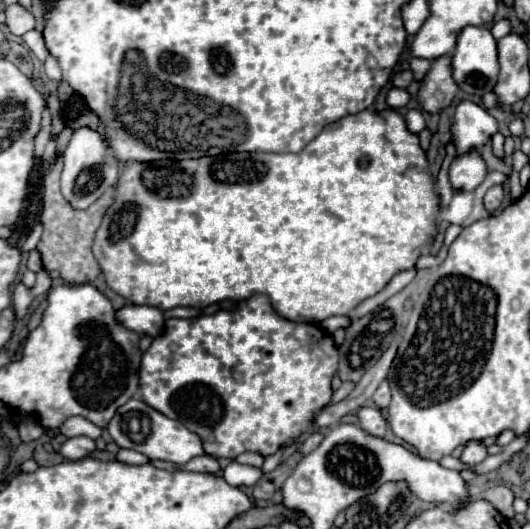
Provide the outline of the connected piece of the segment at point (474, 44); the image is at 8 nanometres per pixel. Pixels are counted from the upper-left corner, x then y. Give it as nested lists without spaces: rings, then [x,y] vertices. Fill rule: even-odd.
[[[464,27],[452,53],[454,81],[470,95],[490,93],[498,81],[498,49],[486,27]]]

